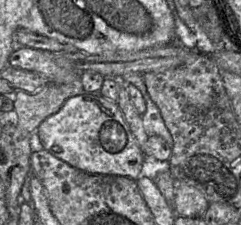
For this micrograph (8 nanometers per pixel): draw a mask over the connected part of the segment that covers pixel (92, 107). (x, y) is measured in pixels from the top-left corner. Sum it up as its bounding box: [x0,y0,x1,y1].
[35,93,147,181]

